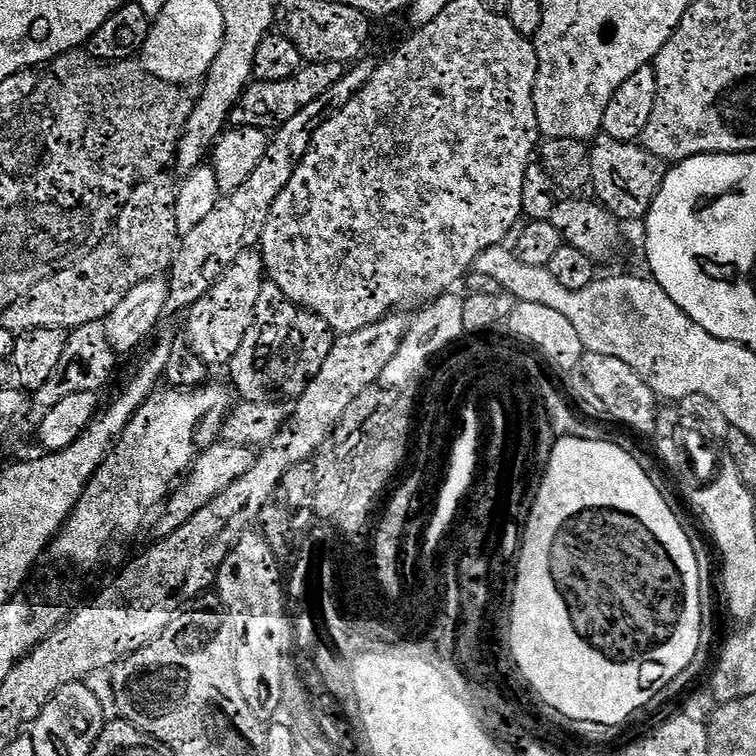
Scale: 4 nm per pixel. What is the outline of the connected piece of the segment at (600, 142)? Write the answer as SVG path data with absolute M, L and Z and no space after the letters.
M603 134L597 135L591 141L590 151L590 170L594 174L596 187L595 199L603 204L617 221L643 221L664 181L665 161L647 152L639 143L615 140Z

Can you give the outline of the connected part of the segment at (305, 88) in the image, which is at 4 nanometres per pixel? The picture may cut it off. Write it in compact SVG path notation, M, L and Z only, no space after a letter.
M308 62L301 66L292 77L284 81L256 80L251 86L244 89L240 102L236 105L230 120L237 128L262 128L275 130L281 124L290 122L298 110L310 106L322 94L326 94L344 77L345 65L338 62Z

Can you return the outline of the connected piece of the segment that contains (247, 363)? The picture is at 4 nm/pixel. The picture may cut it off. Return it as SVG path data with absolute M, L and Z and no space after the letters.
M265 282L262 294L258 294L252 327L238 354L230 360L232 378L236 382L234 388L240 391L239 399L246 403L295 401L303 396L318 370L322 370L322 362L326 362L326 354L330 354L333 343L334 333L325 320L288 300L276 284Z

